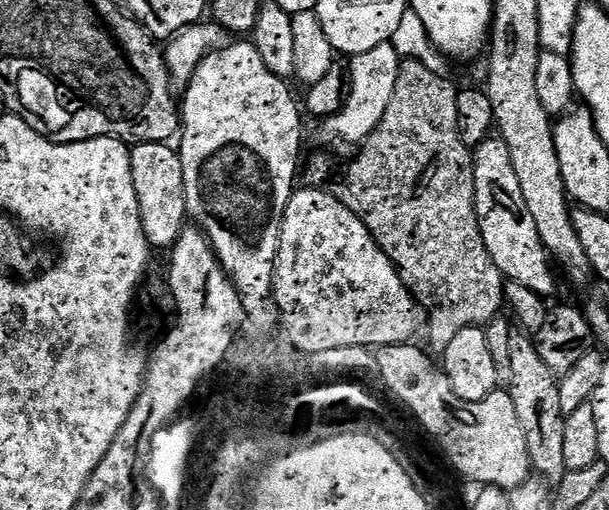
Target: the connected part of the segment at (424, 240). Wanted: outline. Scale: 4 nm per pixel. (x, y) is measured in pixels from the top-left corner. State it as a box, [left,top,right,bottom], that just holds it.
[334,59,505,354]

